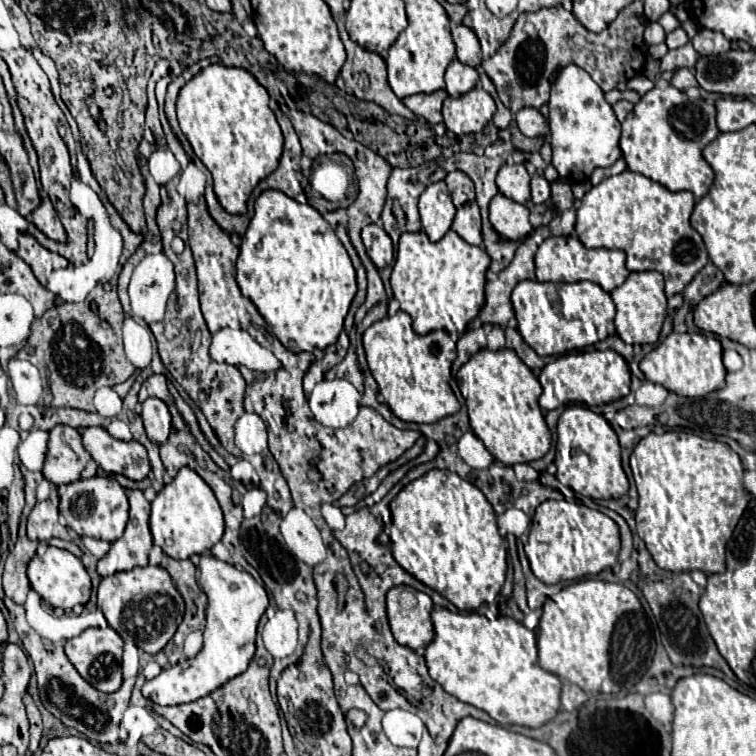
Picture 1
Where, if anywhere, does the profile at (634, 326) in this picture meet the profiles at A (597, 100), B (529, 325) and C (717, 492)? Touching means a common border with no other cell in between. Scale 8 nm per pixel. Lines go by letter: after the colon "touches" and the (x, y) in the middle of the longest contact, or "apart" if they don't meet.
A: apart
B: touches (615, 311)
C: apart

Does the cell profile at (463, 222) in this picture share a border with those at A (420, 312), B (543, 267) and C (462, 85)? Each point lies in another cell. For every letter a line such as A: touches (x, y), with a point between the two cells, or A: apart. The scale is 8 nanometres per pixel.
A: touches (464, 239)
B: apart
C: apart

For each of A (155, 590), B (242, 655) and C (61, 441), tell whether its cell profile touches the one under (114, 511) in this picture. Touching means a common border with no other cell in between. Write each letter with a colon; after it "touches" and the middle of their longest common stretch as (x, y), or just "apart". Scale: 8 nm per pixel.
A: apart
B: apart
C: touches (69, 483)

